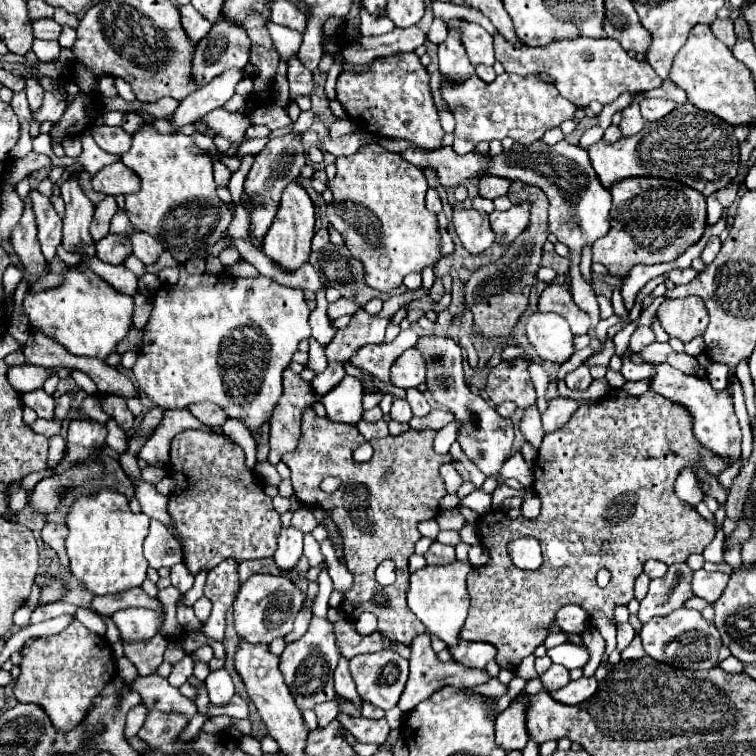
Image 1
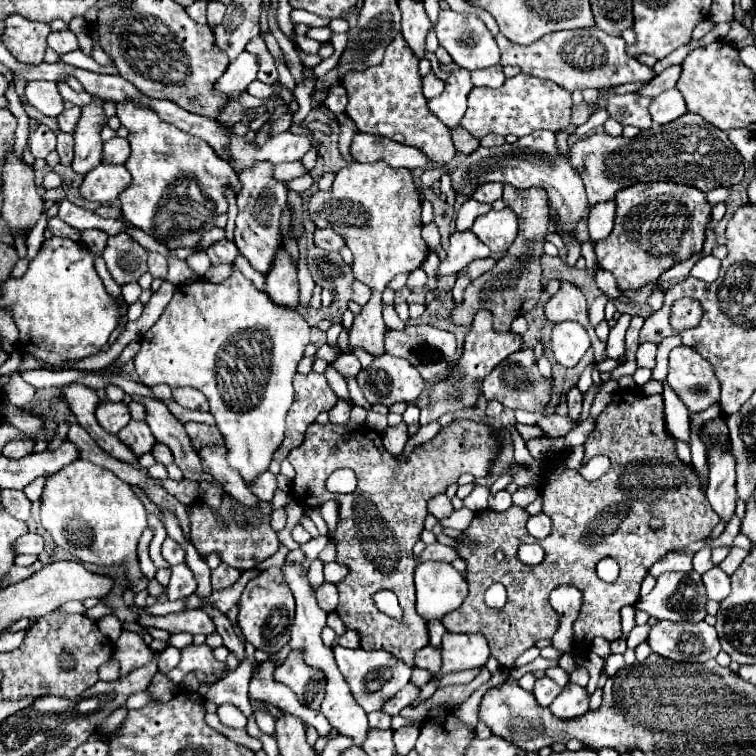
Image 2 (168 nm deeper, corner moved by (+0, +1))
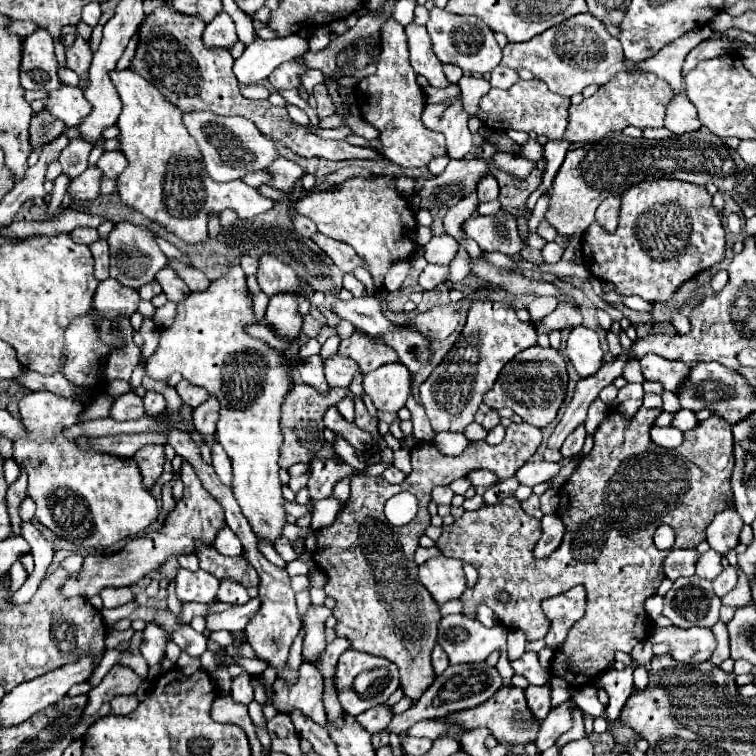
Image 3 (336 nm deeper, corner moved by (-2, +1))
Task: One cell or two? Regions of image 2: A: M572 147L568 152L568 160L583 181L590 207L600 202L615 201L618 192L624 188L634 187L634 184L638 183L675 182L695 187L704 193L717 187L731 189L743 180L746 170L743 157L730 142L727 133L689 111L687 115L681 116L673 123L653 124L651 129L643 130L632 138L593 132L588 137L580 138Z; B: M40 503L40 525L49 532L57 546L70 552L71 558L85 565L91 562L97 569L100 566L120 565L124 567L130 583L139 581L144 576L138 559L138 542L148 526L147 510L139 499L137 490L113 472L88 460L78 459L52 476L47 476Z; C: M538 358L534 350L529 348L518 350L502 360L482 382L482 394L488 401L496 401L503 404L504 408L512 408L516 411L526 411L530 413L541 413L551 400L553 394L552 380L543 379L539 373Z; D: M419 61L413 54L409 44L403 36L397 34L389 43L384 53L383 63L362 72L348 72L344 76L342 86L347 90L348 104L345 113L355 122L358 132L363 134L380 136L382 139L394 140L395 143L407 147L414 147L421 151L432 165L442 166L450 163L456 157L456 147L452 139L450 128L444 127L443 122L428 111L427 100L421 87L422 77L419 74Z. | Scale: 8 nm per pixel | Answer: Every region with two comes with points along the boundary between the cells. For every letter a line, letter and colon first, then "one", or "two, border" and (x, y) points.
A: one
B: one
C: one
D: one

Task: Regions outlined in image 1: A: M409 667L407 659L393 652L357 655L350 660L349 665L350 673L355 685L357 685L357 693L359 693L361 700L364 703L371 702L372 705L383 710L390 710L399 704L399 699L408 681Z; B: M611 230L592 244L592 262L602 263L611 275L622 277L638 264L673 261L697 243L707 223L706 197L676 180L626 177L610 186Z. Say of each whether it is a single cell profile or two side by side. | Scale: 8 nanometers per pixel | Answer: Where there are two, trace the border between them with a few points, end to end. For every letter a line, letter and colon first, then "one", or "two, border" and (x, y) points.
A: one
B: one

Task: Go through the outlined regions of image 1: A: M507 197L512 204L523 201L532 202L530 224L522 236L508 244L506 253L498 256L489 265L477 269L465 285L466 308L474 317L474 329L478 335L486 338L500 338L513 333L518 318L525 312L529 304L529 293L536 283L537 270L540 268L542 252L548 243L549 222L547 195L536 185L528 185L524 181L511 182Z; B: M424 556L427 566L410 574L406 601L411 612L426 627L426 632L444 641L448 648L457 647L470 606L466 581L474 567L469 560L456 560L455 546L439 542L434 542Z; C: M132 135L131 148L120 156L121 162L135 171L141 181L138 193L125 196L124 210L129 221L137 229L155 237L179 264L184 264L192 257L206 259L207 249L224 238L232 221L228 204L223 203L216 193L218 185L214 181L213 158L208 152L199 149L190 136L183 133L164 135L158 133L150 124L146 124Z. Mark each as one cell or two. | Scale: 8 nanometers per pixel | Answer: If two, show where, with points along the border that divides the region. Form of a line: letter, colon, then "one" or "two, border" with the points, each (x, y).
A: one
B: two, border (456, 560), (448, 564), (427, 565)
C: one

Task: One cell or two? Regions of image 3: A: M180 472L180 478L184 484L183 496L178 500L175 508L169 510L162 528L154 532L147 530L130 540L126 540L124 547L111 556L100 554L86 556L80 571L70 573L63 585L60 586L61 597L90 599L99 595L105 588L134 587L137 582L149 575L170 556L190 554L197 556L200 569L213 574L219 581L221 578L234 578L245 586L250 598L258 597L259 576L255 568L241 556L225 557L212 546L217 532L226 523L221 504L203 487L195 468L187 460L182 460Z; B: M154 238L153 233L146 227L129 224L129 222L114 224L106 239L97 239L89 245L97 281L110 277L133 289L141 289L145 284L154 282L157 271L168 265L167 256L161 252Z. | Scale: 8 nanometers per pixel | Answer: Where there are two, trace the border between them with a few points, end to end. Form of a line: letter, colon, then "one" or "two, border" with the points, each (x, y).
A: two, border (211, 546), (197, 539), (194, 542), (195, 549), (193, 553)
B: two, border (106, 239), (109, 251), (110, 276)

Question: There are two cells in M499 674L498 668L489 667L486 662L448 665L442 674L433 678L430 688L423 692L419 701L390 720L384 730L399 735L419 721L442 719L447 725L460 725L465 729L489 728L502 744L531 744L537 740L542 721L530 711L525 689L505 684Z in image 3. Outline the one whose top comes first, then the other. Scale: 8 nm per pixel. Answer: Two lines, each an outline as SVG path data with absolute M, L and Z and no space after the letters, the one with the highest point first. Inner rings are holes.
M486 662L448 665L442 674L433 678L430 688L423 692L419 701L416 701L409 709L390 720L384 730L387 733L395 732L399 735L401 731L407 731L408 728L415 726L419 721L448 718L450 714L455 714L460 710L480 706L480 704L489 700L493 693L501 688L501 685L505 684L499 674L498 668L489 667Z
M510 684L501 685L501 688L493 693L493 696L484 704L450 714L448 718L443 718L442 721L447 725L460 725L465 729L489 728L491 734L495 736L499 743L522 746L537 740L538 729L540 729L542 723L530 711L527 705L525 689L516 688Z

